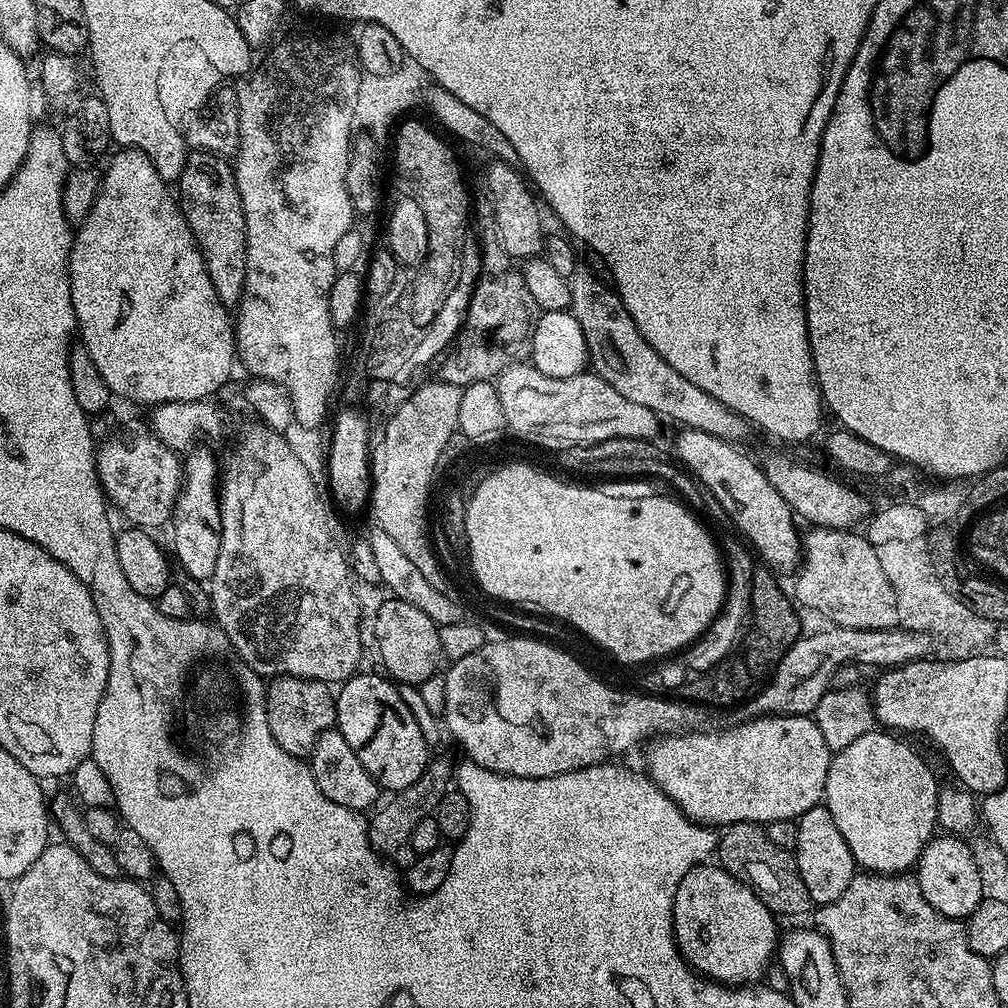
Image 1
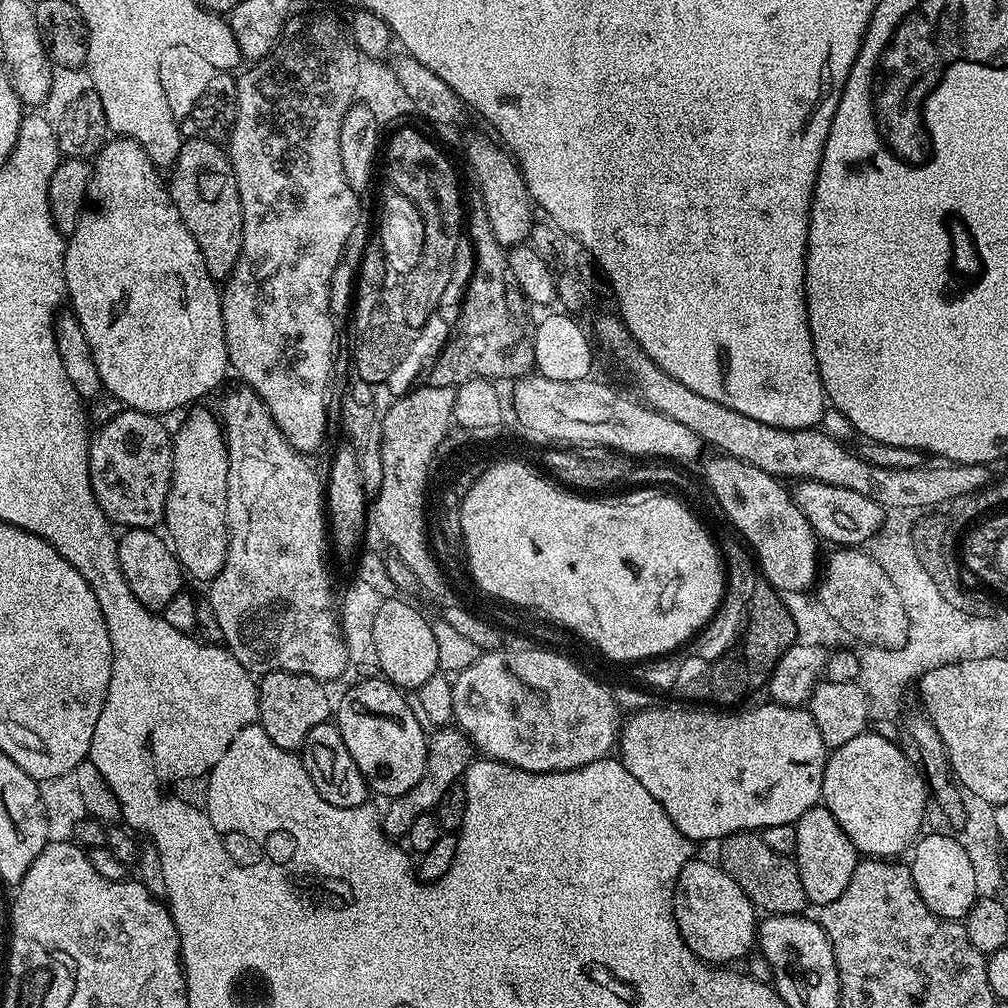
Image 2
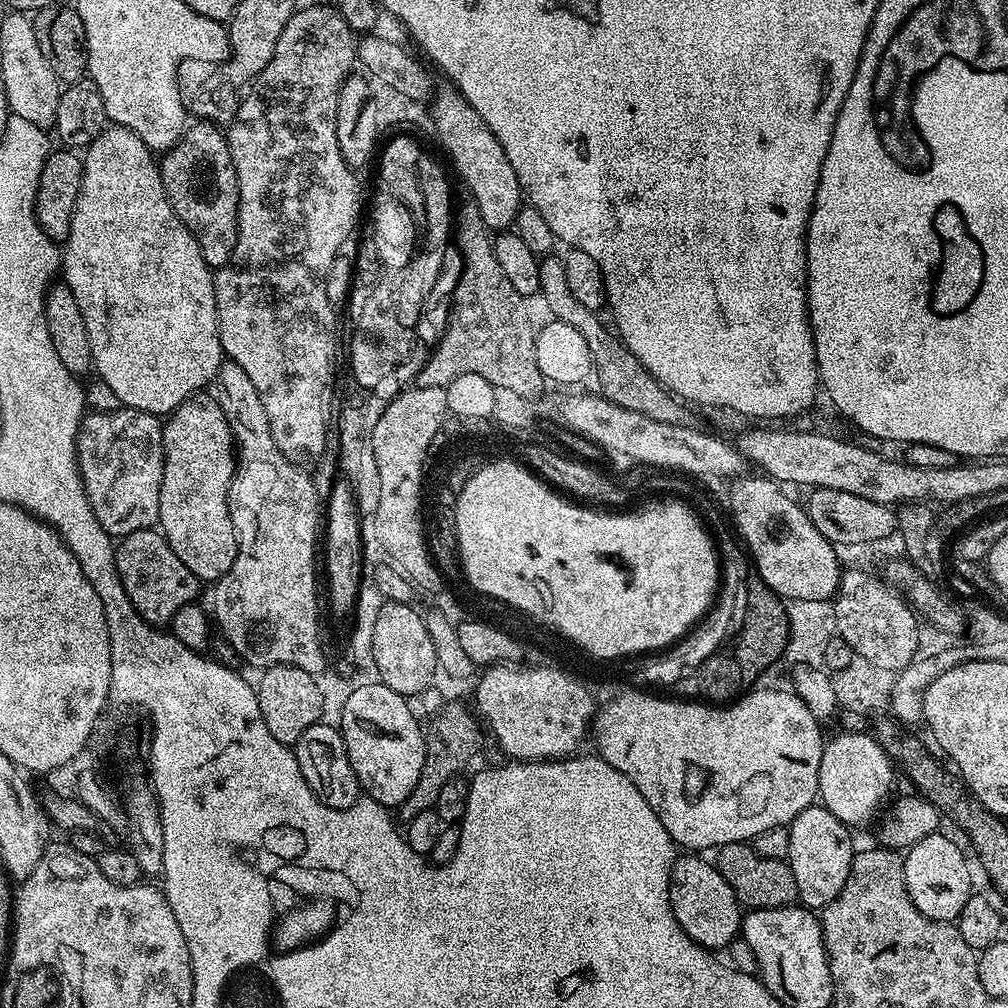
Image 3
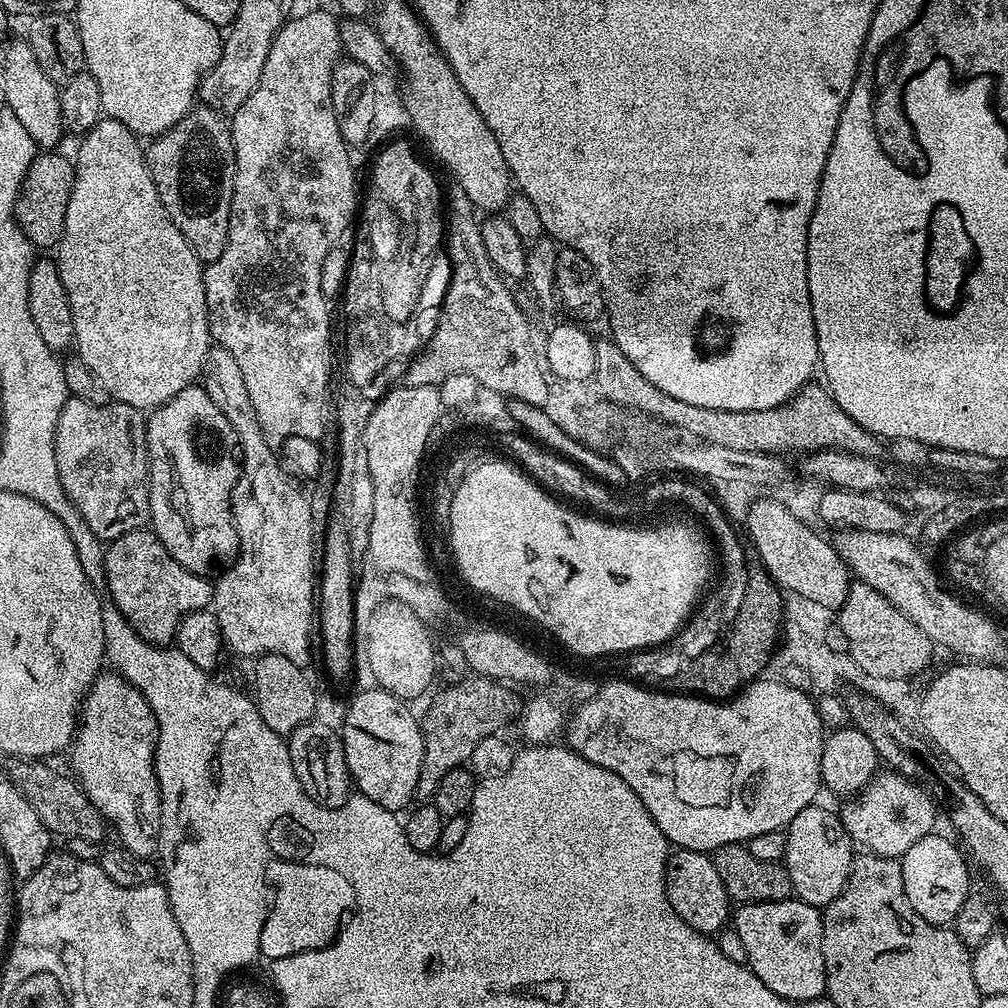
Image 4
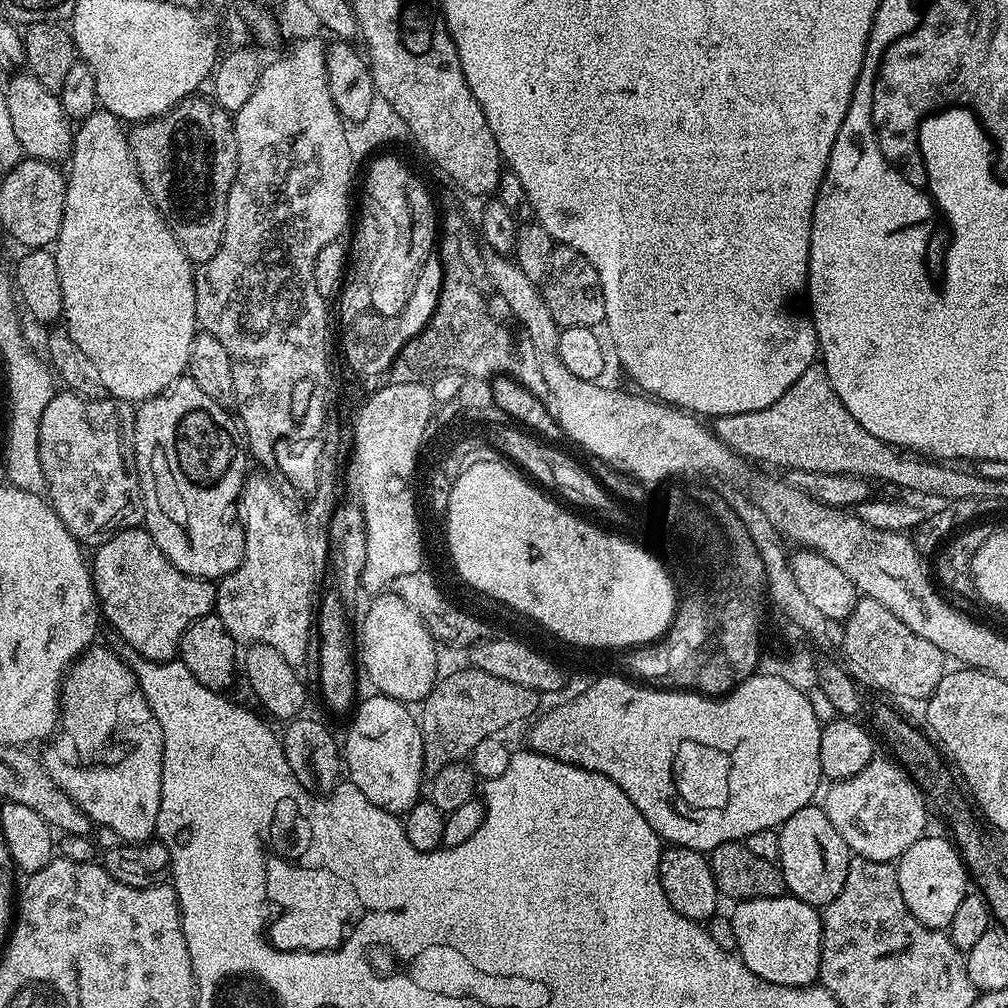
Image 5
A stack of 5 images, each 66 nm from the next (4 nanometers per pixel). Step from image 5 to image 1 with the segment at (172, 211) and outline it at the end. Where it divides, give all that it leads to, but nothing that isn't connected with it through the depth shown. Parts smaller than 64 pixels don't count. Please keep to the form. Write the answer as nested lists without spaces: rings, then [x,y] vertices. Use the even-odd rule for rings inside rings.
[[[193,151],[184,164],[178,187],[180,210],[204,256],[206,274],[214,282],[214,294],[218,294],[225,308],[235,309],[242,298],[246,278],[246,218],[233,165],[212,152]]]

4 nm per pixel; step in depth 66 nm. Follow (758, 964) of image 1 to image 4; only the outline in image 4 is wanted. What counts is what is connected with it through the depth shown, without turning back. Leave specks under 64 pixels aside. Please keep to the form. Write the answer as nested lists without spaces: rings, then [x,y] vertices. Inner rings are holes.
[[[676,848],[669,855],[668,864],[664,868],[664,885],[670,906],[674,906],[678,918],[682,918],[682,922],[694,930],[716,934],[729,923],[730,901],[726,886],[722,886],[722,878],[718,878],[718,870],[709,853]]]

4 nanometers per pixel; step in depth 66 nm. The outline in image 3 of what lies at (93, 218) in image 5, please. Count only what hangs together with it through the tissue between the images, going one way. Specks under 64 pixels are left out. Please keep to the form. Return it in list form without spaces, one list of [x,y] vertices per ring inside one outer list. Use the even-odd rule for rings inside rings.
[[[109,126],[104,129],[89,148],[83,149],[82,159],[84,173],[82,174],[81,190],[74,206],[72,221],[69,226],[69,236],[62,244],[62,280],[74,294],[74,302],[78,302],[78,310],[82,314],[82,322],[86,322],[86,334],[92,351],[92,368],[101,376],[103,387],[114,390],[118,394],[121,405],[125,408],[137,408],[143,412],[153,412],[163,417],[171,414],[183,400],[193,399],[199,388],[213,383],[226,357],[224,347],[218,334],[218,318],[214,302],[214,272],[202,258],[202,250],[196,236],[174,214],[170,202],[166,198],[164,183],[160,177],[160,166],[152,149],[125,128]]]

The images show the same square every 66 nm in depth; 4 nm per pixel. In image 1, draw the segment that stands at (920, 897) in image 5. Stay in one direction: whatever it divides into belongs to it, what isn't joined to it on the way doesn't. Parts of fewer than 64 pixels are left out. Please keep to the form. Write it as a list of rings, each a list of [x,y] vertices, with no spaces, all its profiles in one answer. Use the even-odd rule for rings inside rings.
[[[940,834],[929,840],[914,865],[914,875],[922,886],[922,894],[934,910],[955,920],[964,920],[985,899],[981,875],[978,874],[977,853],[971,852],[964,840],[951,834]]]

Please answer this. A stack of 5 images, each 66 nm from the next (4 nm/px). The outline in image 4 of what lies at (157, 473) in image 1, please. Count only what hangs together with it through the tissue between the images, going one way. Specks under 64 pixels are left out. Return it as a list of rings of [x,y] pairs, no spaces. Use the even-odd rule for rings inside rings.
[[[75,398],[64,403],[64,409],[58,418],[56,437],[52,443],[58,462],[58,478],[62,478],[62,486],[86,526],[90,526],[90,530],[101,542],[117,540],[122,534],[144,528],[149,523],[150,490],[145,423],[145,413],[134,406],[115,402],[92,404],[88,400]]]

